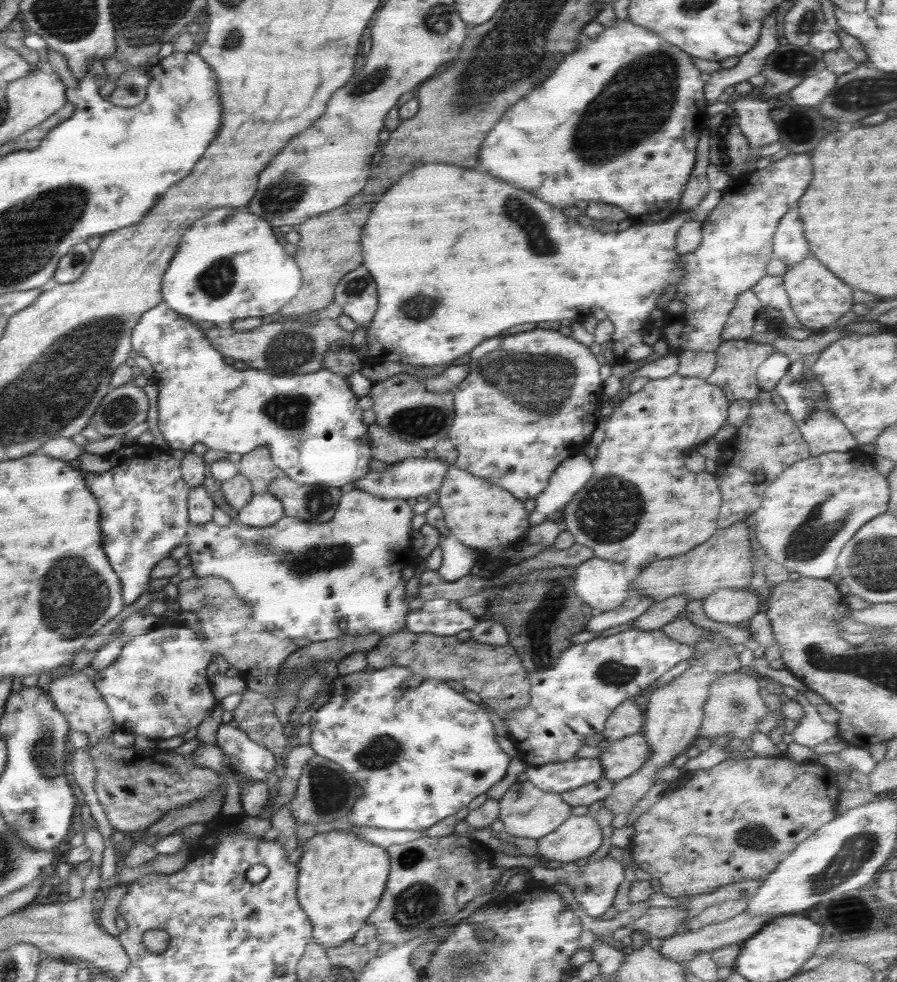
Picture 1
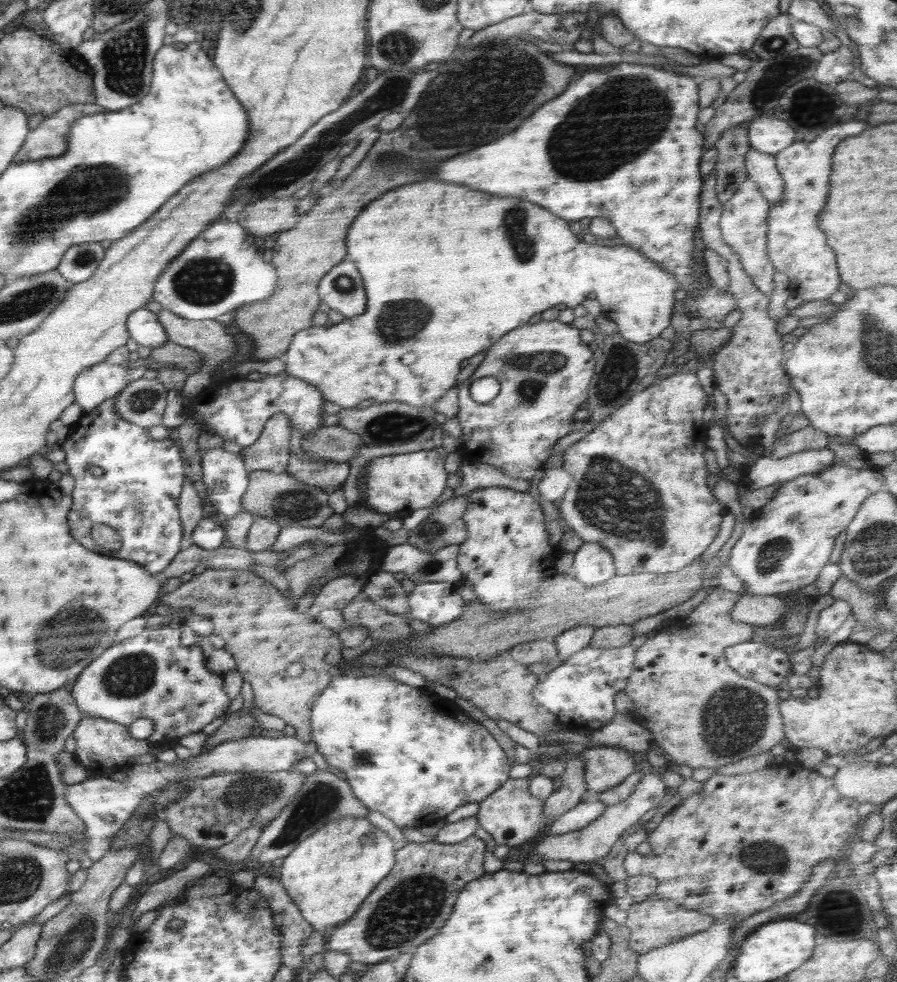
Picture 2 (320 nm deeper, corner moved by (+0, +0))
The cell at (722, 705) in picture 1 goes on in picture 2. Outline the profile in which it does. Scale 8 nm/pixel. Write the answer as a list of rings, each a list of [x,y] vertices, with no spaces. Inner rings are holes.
[[[713,585],[705,599],[686,618],[682,618],[676,628],[670,626],[666,632],[659,631],[636,649],[634,670],[624,692],[634,703],[633,720],[651,731],[653,746],[670,756],[671,768],[720,769],[745,757],[768,753],[785,740],[783,718],[779,711],[781,699],[777,689],[740,676],[724,658],[724,651],[728,647],[755,639],[752,625],[734,622],[729,615],[741,595]]]

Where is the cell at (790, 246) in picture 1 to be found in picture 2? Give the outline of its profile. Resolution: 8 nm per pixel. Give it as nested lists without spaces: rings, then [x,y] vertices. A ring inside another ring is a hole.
[[[751,148],[745,154],[745,167],[748,176],[757,182],[760,192],[770,204],[779,203],[783,199],[783,178],[775,165],[775,155]]]

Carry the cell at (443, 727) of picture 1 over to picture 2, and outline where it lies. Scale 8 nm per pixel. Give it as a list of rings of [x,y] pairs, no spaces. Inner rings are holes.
[[[353,672],[342,675],[330,681],[330,684],[321,692],[315,700],[310,713],[311,738],[316,744],[317,753],[321,754],[328,765],[340,769],[346,774],[346,780],[354,796],[361,801],[369,810],[377,811],[390,819],[401,829],[404,827],[424,827],[442,822],[451,812],[466,803],[480,803],[498,790],[504,782],[507,782],[512,768],[507,762],[504,750],[498,745],[490,732],[478,721],[472,721],[464,713],[456,710],[453,701],[447,701],[434,691],[427,688],[414,687],[389,678],[384,674],[365,676]]]

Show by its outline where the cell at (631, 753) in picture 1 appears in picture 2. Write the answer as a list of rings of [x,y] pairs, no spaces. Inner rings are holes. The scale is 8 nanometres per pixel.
[[[598,747],[580,755],[586,771],[588,794],[608,791],[639,770],[634,754],[619,747]]]

